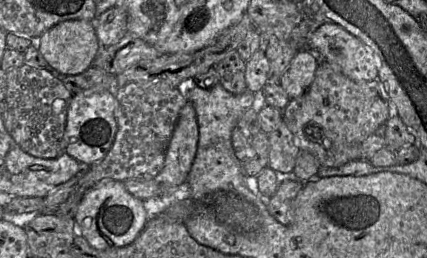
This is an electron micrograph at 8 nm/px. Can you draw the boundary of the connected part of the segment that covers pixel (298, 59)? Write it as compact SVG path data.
M298 50L279 81L290 99L297 98L308 90L319 63L320 57L311 50Z

